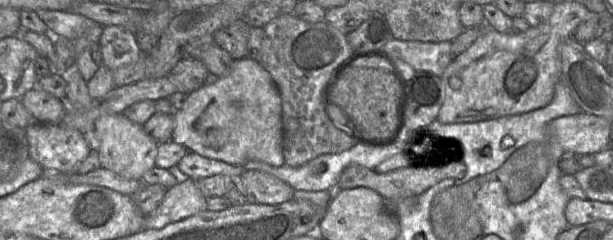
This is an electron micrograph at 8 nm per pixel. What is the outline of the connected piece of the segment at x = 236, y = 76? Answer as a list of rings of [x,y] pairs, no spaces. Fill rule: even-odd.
[[[245,57],[235,60],[230,71],[215,82],[207,82],[192,92],[183,108],[173,115],[172,140],[203,157],[244,166],[249,161],[262,161],[271,166],[285,164],[283,155],[282,99],[268,71],[261,64]]]

